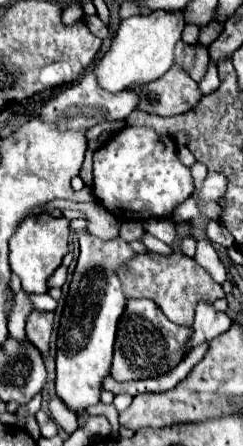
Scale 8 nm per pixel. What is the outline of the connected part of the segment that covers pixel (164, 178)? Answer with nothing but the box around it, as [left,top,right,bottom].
[93,127,193,219]

